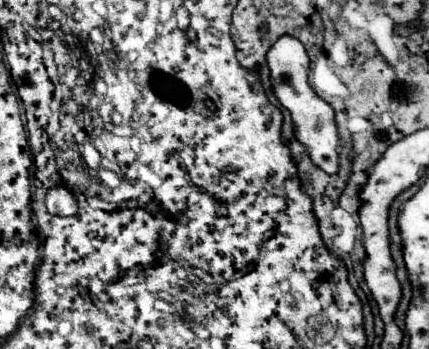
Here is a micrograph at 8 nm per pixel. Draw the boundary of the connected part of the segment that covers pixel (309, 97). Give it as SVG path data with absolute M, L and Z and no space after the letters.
M282 35L278 41L270 47L266 53L266 61L270 67L270 85L272 93L276 99L290 111L292 123L294 123L294 137L306 147L308 157L326 173L336 173L338 171L338 131L334 123L334 109L322 101L314 89L308 85L308 55L304 45L292 37L292 35Z

